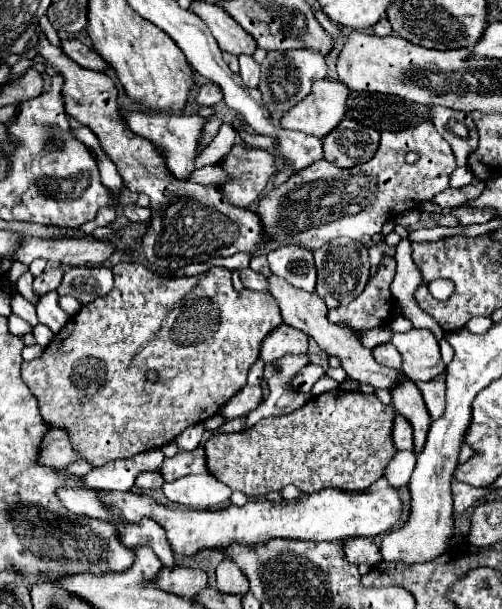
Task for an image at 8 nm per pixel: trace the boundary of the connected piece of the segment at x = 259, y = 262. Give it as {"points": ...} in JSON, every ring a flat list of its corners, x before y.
{"points":[[260,254,260,256,252,256,250,260,250,268,264,274,264,276,270,276,270,268,268,268,268,262,266,262,266,254]]}

